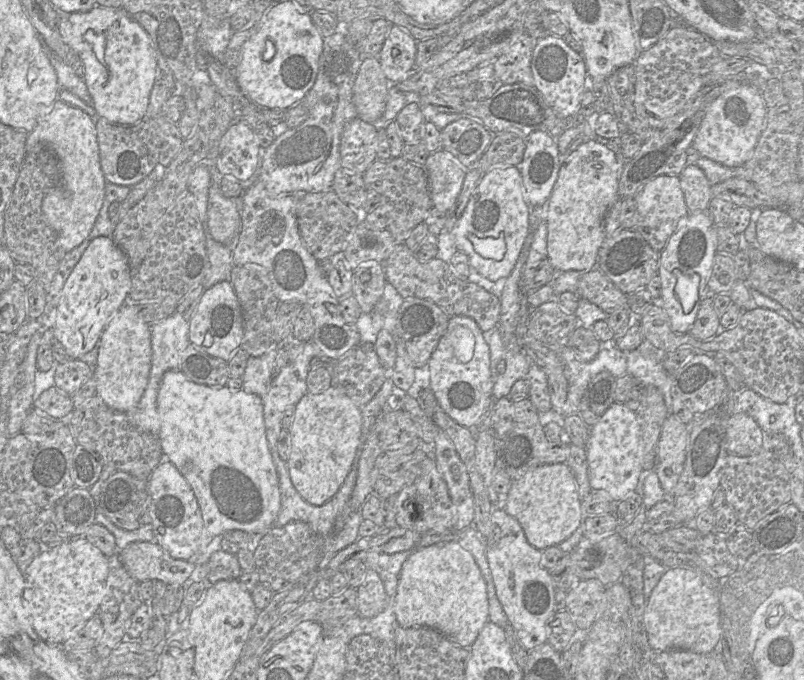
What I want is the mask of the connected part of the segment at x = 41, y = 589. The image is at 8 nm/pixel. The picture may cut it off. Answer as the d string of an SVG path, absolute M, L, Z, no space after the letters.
M84 536L72 537L50 550L41 550L24 574L22 605L26 617L45 643L61 644L98 614L108 576L108 557Z

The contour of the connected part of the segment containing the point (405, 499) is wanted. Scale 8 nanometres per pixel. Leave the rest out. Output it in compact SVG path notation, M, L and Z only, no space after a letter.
M430 455L421 464L421 473L415 481L404 486L387 503L387 528L399 526L417 533L453 533L453 506L447 484Z

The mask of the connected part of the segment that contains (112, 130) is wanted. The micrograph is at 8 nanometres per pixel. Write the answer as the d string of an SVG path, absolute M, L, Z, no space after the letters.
M97 117L95 128L100 165L106 182L132 187L153 171L159 159L159 138L153 120L142 120L133 125L121 125Z

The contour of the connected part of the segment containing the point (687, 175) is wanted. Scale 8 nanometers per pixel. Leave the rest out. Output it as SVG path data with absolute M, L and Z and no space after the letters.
M686 165L679 179L688 212L707 212L712 195L711 184L704 172L696 165Z

